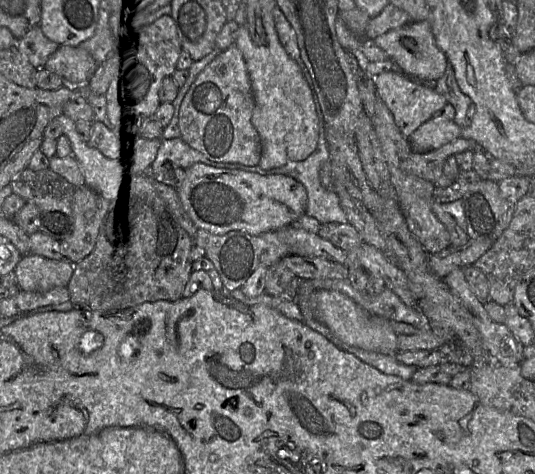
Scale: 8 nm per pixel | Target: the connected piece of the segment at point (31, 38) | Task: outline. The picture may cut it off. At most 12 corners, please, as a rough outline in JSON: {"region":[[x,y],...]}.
{"region":[[33,26],[17,39],[18,50],[36,69],[59,46]]}

